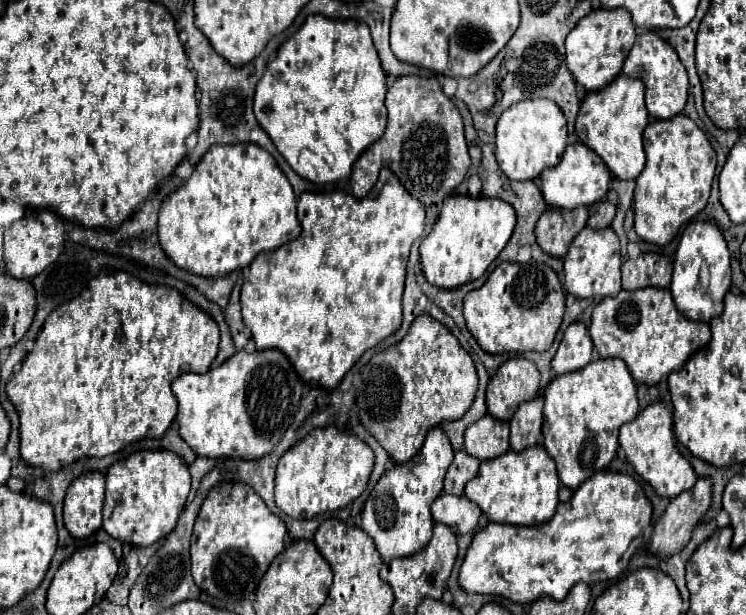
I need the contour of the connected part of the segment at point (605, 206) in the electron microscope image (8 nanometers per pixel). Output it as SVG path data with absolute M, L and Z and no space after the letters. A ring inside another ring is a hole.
M598 201L598 203L590 205L588 211L590 211L588 227L592 227L592 229L604 229L604 227L612 225L612 219L616 215L616 205L612 205L610 201Z

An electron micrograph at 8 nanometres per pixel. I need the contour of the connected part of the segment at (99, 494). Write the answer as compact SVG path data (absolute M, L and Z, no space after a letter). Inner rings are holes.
M98 471L80 475L64 499L64 525L76 539L86 539L102 527L104 475Z

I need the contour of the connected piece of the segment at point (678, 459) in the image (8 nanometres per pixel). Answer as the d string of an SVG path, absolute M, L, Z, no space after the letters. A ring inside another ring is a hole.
M662 401L648 405L646 409L642 409L638 413L638 417L634 421L630 421L628 425L622 425L620 447L624 449L626 459L632 463L634 471L644 481L648 481L660 497L672 499L672 497L692 489L698 479L692 465L676 449L676 443L672 437L672 415Z

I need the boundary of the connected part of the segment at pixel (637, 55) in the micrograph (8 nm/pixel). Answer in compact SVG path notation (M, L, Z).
M650 31L650 33L636 37L636 43L626 57L622 73L628 77L640 79L646 85L646 107L652 117L672 119L674 115L682 113L682 109L686 105L686 97L688 97L688 75L676 55L676 51L664 39L660 39L656 33Z

